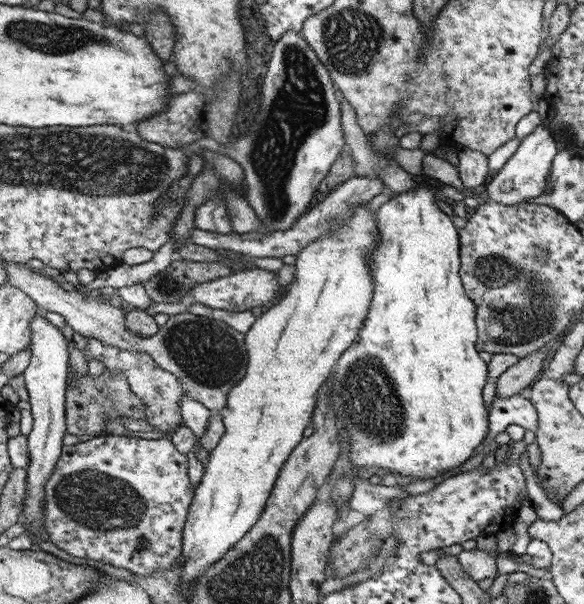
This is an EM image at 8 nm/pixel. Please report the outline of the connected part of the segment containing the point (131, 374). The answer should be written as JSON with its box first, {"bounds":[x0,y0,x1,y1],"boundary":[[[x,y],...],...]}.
{"bounds":[85,337,188,437],"boundary":[[[94,337],[85,338],[87,340],[85,350],[88,350],[86,354],[104,363],[106,367],[105,370],[111,371],[111,375],[123,373],[125,379],[127,379],[127,383],[129,383],[129,389],[133,390],[133,393],[141,398],[141,401],[146,407],[146,417],[144,417],[144,419],[154,427],[154,430],[151,432],[152,436],[167,437],[173,435],[173,433],[183,425],[180,401],[183,396],[188,395],[186,395],[186,391],[181,388],[181,384],[179,384],[179,381],[173,374],[161,370],[161,368],[148,357],[148,353],[111,347]]]}

